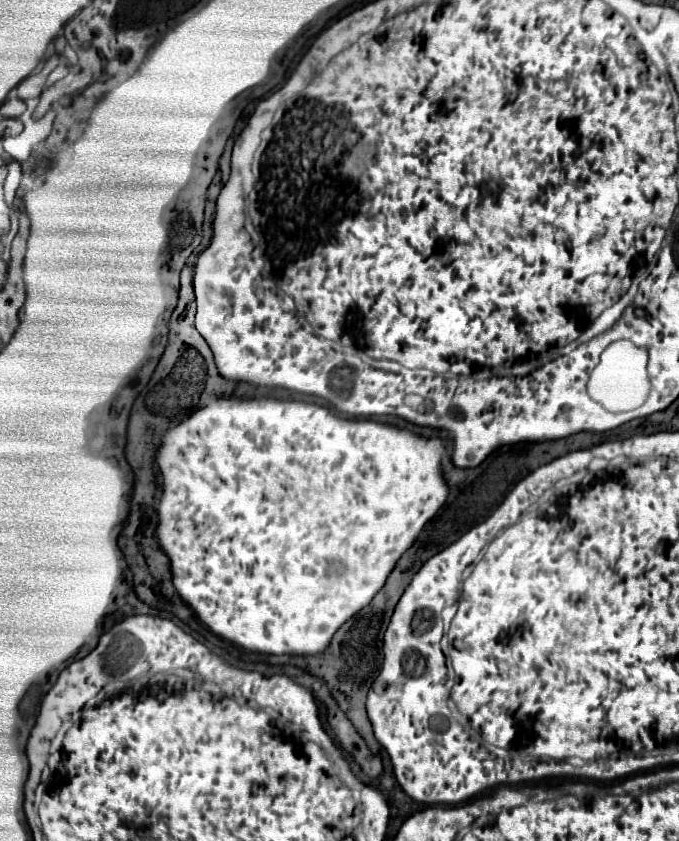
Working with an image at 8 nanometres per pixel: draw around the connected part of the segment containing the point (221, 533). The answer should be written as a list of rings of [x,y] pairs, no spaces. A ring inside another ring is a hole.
[[[221,396],[213,399],[213,403],[195,409],[187,419],[183,419],[177,427],[171,427],[163,433],[161,445],[157,449],[157,467],[163,475],[163,493],[161,493],[161,501],[157,507],[157,543],[159,549],[167,555],[169,565],[171,565],[171,575],[173,575],[173,587],[177,589],[179,597],[197,613],[197,617],[201,619],[203,625],[207,625],[217,637],[223,637],[231,643],[235,643],[237,647],[251,651],[251,653],[261,653],[261,655],[299,655],[299,657],[307,657],[307,655],[319,655],[327,649],[327,643],[331,643],[335,631],[347,621],[351,619],[351,615],[357,615],[367,603],[371,603],[371,599],[383,589],[383,583],[387,581],[387,575],[395,569],[395,563],[399,563],[403,551],[407,551],[407,547],[411,547],[411,543],[415,543],[415,539],[419,537],[419,531],[423,531],[423,527],[441,511],[441,507],[447,501],[449,495],[449,485],[445,481],[443,475],[443,465],[441,465],[441,457],[443,457],[443,441],[441,439],[427,439],[427,437],[419,437],[403,427],[395,427],[389,423],[379,423],[379,421],[363,421],[363,419],[343,419],[333,415],[327,407],[315,405],[315,403],[303,403],[303,401],[277,401],[273,397],[254,397],[251,399],[238,399],[236,397]]]

